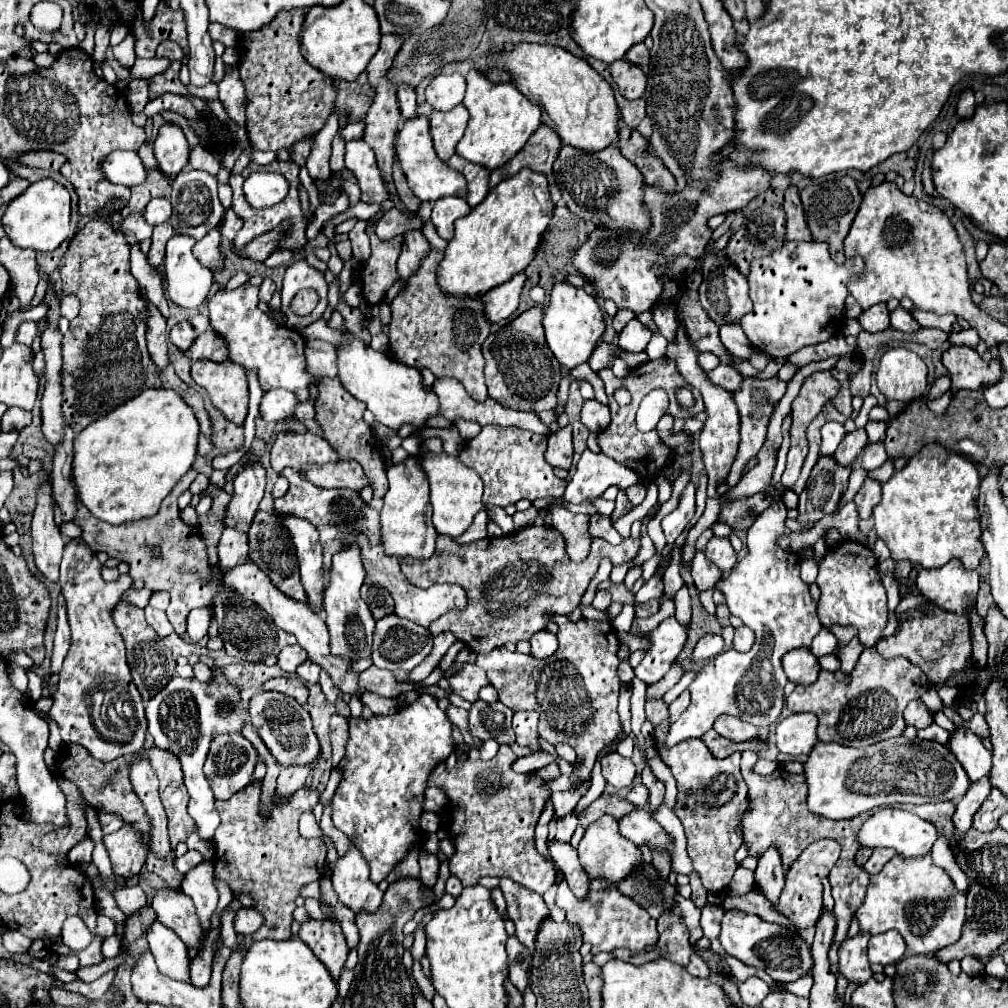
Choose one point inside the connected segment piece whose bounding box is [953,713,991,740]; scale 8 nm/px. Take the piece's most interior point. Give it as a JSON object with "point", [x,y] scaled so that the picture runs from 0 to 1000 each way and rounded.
{"point":[970,719]}

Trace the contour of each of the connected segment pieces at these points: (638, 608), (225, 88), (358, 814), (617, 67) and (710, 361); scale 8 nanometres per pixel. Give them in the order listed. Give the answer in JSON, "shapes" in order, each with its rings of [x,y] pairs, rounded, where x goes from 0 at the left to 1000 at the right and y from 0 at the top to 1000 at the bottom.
{"shapes":[[[[644,594],[640,598],[632,598],[630,600],[630,610],[632,612],[640,613],[650,610],[654,606],[654,594]]],[[[235,64],[217,82],[217,98],[223,110],[229,114],[229,118],[235,120],[239,126],[243,126],[243,88],[241,88],[241,80],[237,78]]],[[[418,689],[406,701],[398,701],[392,709],[384,711],[368,711],[366,715],[346,713],[346,733],[343,746],[336,757],[339,762],[339,773],[336,785],[332,785],[330,795],[330,818],[340,824],[360,846],[362,854],[368,860],[368,874],[376,876],[384,872],[386,864],[400,852],[408,838],[418,836],[418,797],[424,779],[424,771],[428,761],[436,755],[443,753],[449,745],[449,731],[447,731],[447,717],[445,711],[434,701],[434,693],[430,689]]],[[[614,59],[604,64],[604,70],[608,72],[608,80],[612,82],[612,86],[620,98],[626,100],[626,98],[634,98],[638,94],[640,74],[632,64],[628,64],[620,59]]],[[[705,349],[695,350],[692,354],[692,361],[700,368],[703,369],[715,360],[714,355]]]]}

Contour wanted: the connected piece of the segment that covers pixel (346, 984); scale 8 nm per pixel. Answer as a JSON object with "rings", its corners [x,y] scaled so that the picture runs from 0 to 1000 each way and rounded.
{"rings":[[[341,960],[335,973],[335,988],[342,991],[346,986],[347,979],[351,973],[351,964]]]}

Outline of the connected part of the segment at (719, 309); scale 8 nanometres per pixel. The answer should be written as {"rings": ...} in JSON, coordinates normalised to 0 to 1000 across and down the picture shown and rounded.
{"rings":[[[719,249],[711,253],[703,253],[697,257],[697,281],[693,283],[693,297],[697,307],[701,309],[703,316],[709,322],[719,320],[733,320],[739,311],[745,309],[745,297],[743,297],[743,281],[741,275],[735,273],[719,255]]]}

